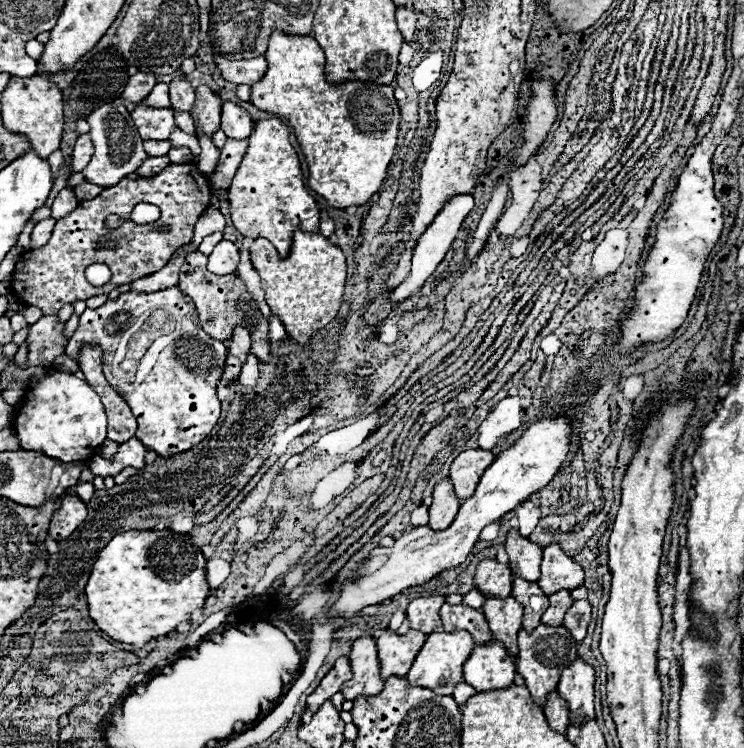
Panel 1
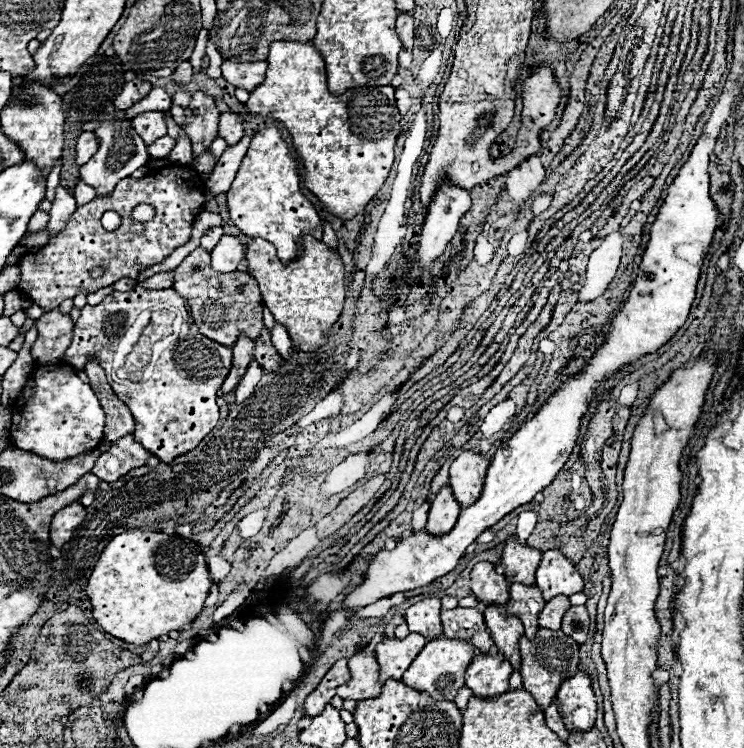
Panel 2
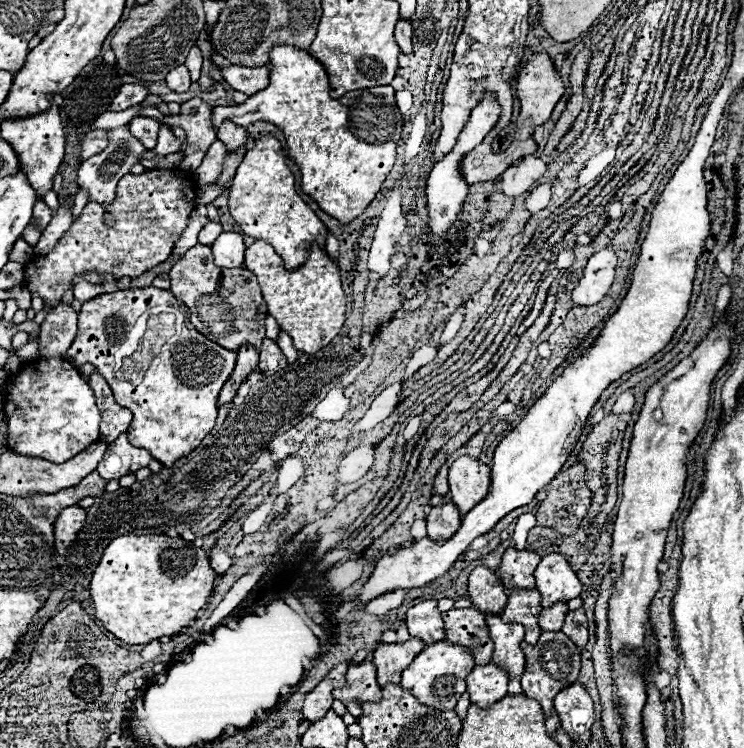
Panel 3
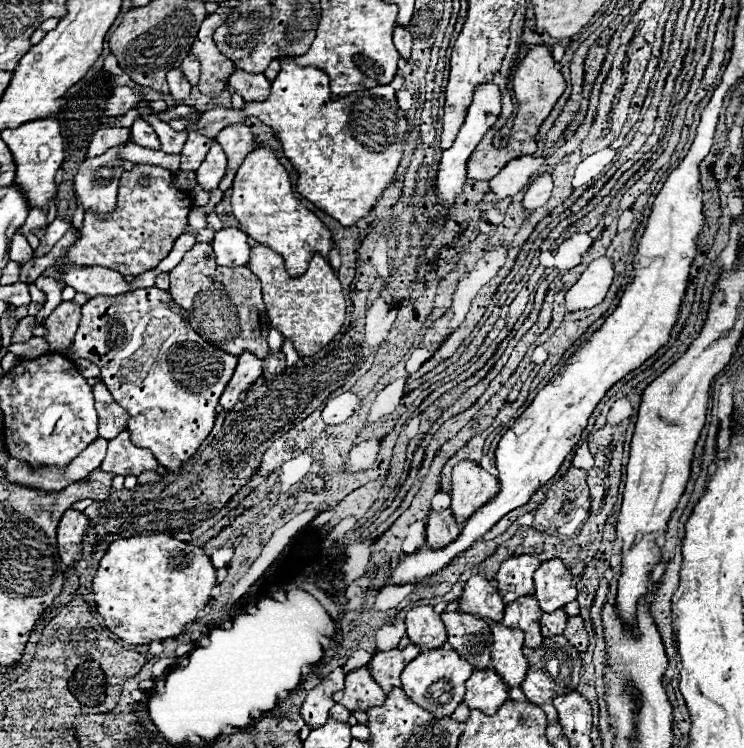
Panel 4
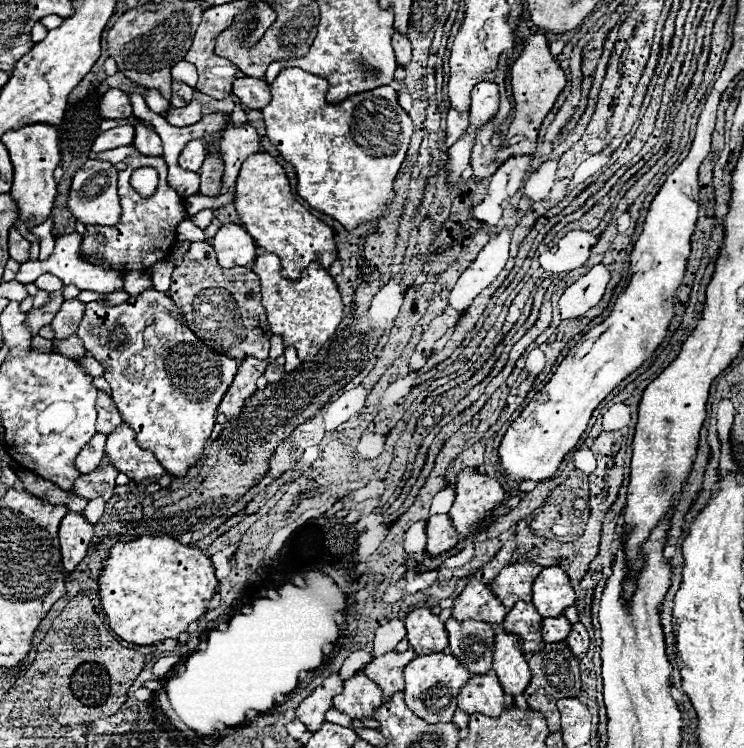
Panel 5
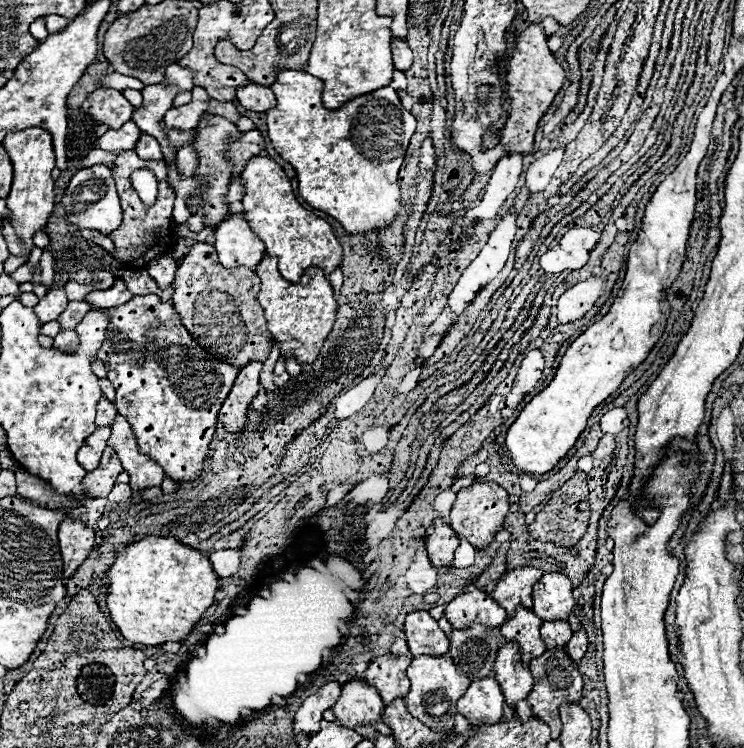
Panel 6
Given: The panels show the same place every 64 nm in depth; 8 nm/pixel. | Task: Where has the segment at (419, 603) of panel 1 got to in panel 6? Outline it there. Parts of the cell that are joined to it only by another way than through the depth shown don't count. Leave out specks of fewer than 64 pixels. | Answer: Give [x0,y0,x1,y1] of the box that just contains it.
[404,610,450,656]

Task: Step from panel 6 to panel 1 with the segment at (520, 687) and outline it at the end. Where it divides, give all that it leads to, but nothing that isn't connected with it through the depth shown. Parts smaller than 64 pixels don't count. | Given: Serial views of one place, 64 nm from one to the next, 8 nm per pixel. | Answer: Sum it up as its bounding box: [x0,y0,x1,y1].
[482,598,522,660]

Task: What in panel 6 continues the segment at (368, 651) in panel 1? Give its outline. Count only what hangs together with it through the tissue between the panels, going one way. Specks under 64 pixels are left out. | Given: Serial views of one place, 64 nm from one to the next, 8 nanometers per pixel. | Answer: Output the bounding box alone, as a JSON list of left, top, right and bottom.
[332,680,386,730]

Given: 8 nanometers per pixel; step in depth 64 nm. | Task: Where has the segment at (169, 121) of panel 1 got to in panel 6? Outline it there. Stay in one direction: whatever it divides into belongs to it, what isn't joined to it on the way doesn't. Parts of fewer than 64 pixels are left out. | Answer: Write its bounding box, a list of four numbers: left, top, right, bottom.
[136,134,162,160]

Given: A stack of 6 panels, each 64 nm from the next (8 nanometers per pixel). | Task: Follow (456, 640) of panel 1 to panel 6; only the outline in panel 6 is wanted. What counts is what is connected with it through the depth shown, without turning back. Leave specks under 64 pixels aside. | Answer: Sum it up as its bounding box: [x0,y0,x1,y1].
[404,656,470,732]

